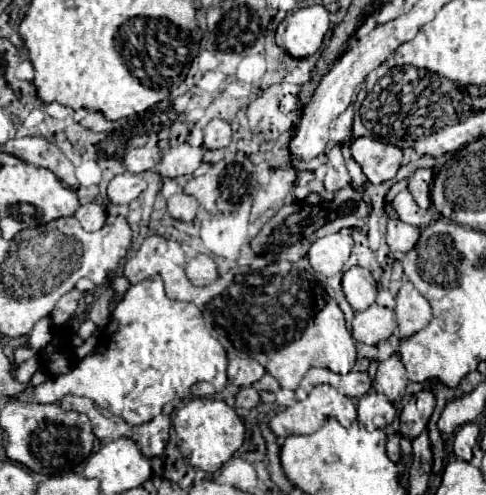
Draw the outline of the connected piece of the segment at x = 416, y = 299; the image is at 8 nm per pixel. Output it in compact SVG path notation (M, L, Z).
M403 281L401 289L397 293L395 313L397 313L401 337L409 337L409 335L425 329L433 317L427 299L409 281Z

